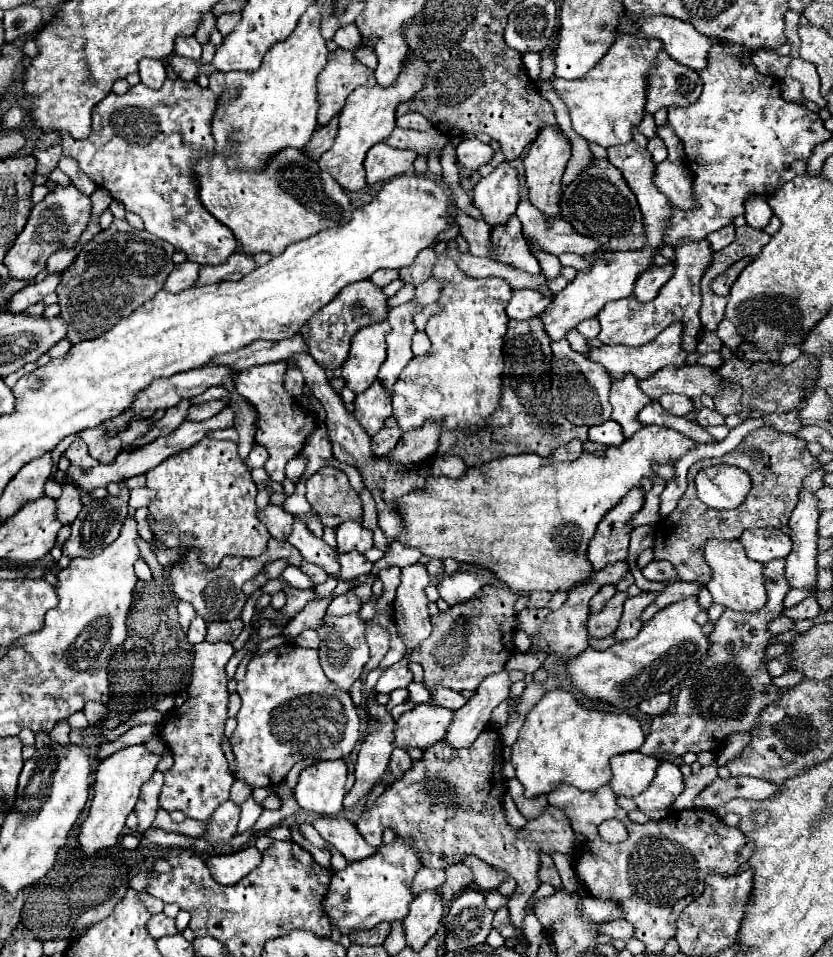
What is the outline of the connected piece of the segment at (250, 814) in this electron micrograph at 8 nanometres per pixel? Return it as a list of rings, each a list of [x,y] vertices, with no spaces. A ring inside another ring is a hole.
[[[250,796],[241,805],[240,821],[237,826],[237,833],[242,833],[246,829],[250,829],[261,815],[263,809],[255,802],[252,796]]]

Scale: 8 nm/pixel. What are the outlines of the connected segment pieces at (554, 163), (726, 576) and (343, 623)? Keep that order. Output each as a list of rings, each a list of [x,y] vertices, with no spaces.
[[[544,127],[538,133],[538,139],[530,145],[528,155],[522,159],[524,185],[528,189],[528,199],[546,219],[558,219],[560,217],[560,199],[562,199],[560,179],[564,175],[568,159],[570,159],[570,141],[566,137],[562,137],[556,131],[556,127]]]
[[[708,541],[704,557],[712,567],[712,581],[706,585],[712,593],[714,603],[720,603],[732,611],[758,611],[766,605],[766,587],[764,587],[764,565],[746,557],[740,541]]]
[[[358,613],[350,615],[324,615],[316,629],[320,637],[320,663],[330,681],[340,685],[342,689],[350,689],[350,685],[362,675],[362,667],[368,663],[368,645],[366,645],[366,621],[360,619]]]

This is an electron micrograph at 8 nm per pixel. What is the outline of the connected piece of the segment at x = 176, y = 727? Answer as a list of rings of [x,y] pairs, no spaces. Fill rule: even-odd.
[[[202,641],[194,645],[194,649],[194,671],[188,687],[188,699],[182,707],[168,711],[164,715],[164,725],[156,727],[156,735],[162,737],[174,757],[174,765],[164,771],[160,807],[166,811],[182,811],[190,819],[206,821],[220,803],[228,801],[230,787],[234,783],[234,775],[230,773],[228,761],[220,747],[224,723],[228,719],[228,677],[224,667],[234,655],[234,647],[230,643]],[[174,789],[178,793],[174,793]]]

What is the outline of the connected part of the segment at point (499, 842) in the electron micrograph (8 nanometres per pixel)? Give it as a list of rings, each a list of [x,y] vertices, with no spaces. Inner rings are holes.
[[[486,729],[478,737],[478,747],[452,749],[444,745],[444,741],[428,747],[422,761],[412,763],[412,769],[402,779],[394,781],[388,791],[382,793],[366,813],[362,813],[356,827],[374,847],[380,847],[382,833],[392,829],[396,837],[408,841],[416,849],[422,865],[430,869],[444,869],[452,863],[460,863],[468,853],[496,869],[504,869],[516,879],[516,891],[508,901],[508,911],[512,923],[522,929],[520,925],[526,915],[524,907],[540,885],[540,851],[568,853],[576,835],[568,825],[568,819],[552,805],[548,805],[544,815],[536,821],[528,821],[522,831],[516,831],[504,819],[504,793],[506,781],[502,777],[500,735],[496,729]]]

